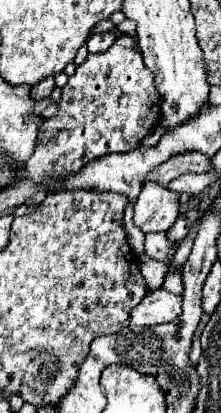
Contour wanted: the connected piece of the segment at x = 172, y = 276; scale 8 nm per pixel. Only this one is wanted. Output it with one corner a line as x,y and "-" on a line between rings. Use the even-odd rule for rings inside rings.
169,270
163,288
169,290
169,292
173,292
173,294
177,294
177,296
181,296
181,294
183,294
183,288
181,288
181,276
179,276
177,272
171,272
171,270

